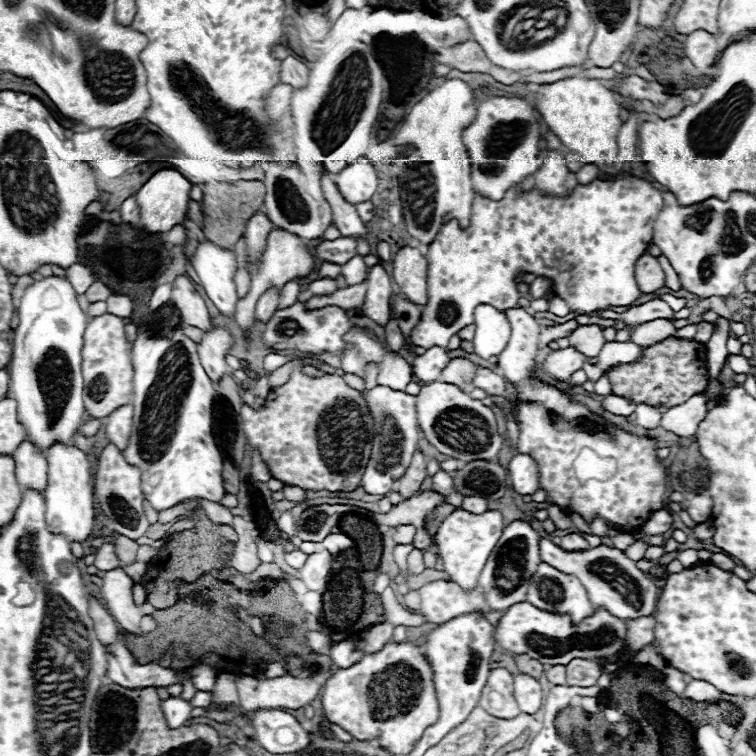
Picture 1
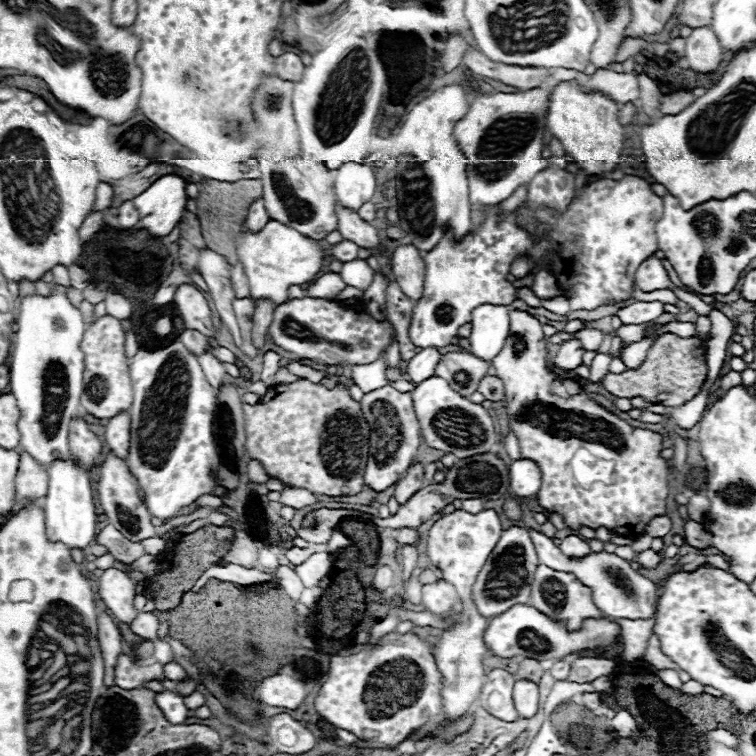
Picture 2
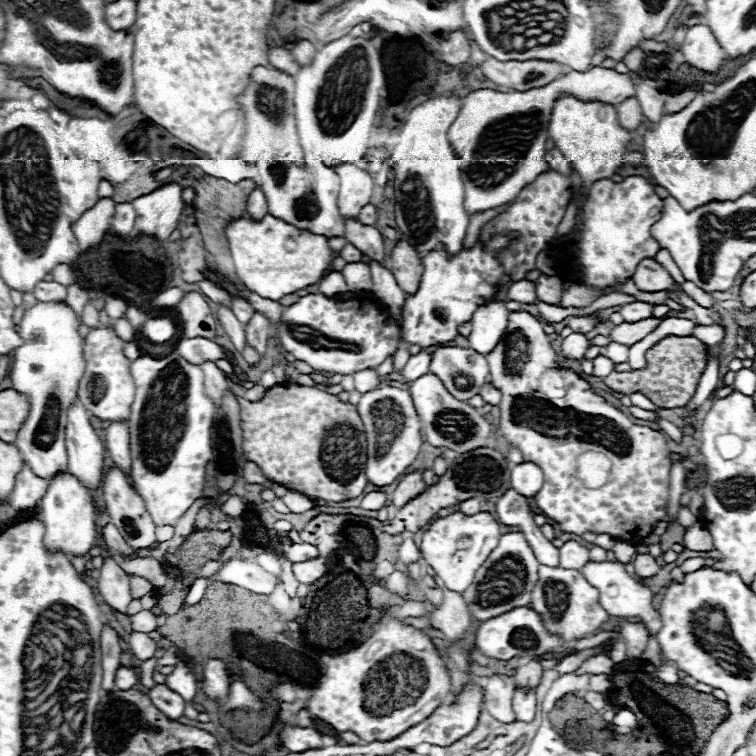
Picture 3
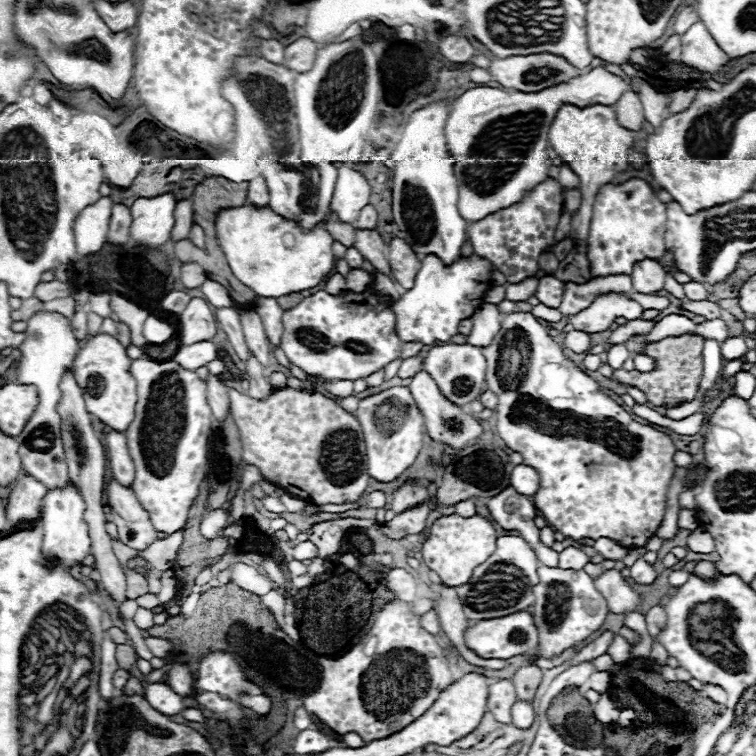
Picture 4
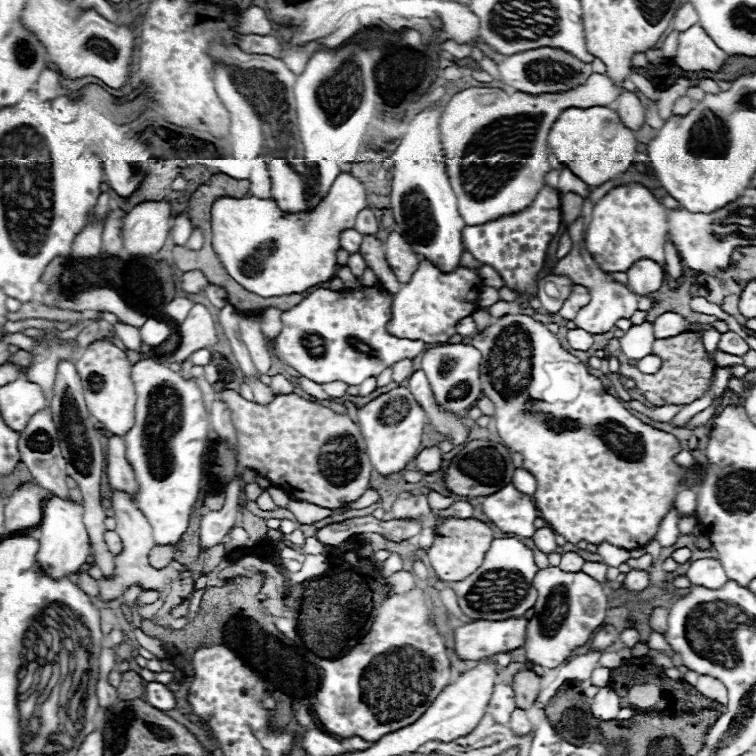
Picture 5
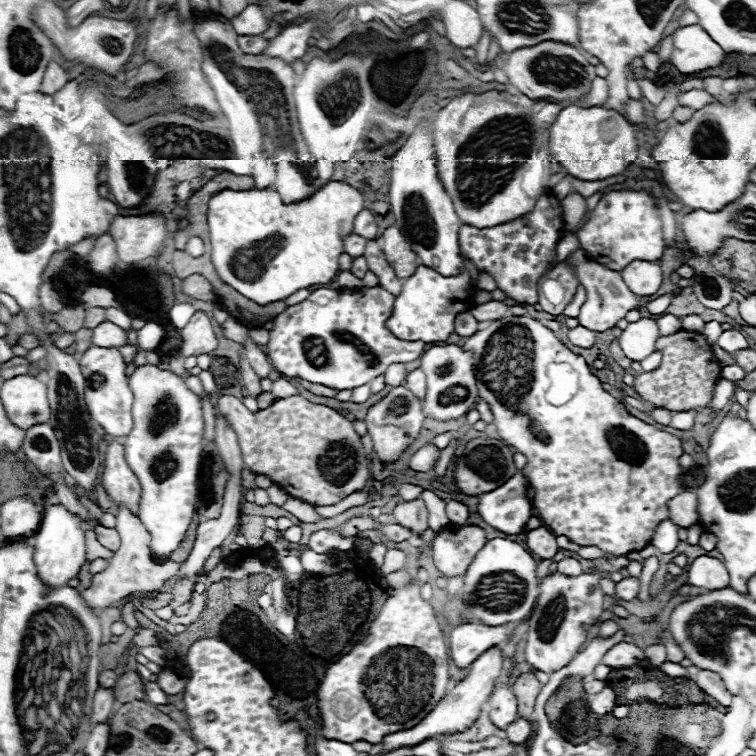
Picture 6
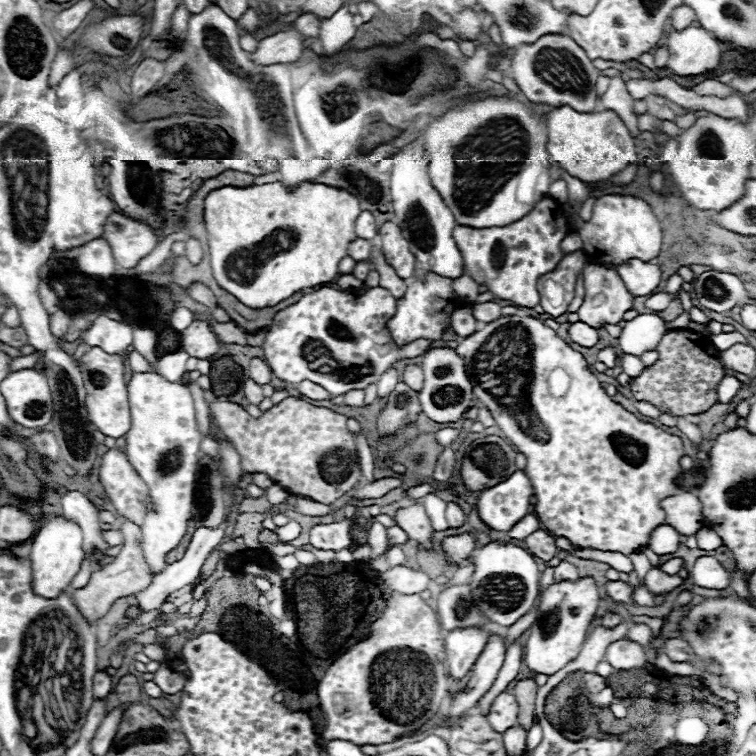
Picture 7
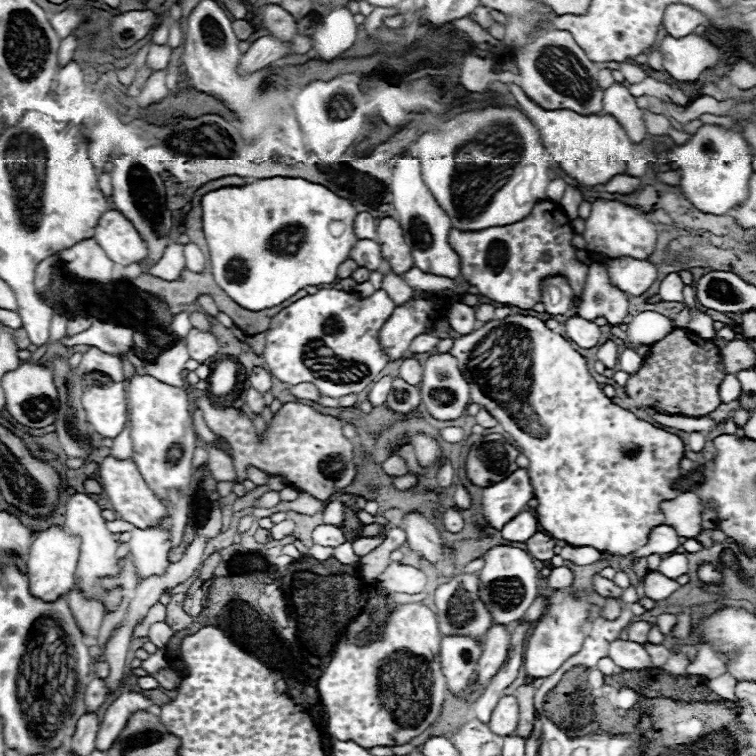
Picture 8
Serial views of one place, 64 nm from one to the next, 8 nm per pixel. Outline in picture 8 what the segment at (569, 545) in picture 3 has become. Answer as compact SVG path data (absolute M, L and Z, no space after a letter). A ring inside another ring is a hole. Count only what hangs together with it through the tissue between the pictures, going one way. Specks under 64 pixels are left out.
M556 566L556 568L552 568L548 588L550 590L554 590L554 588L568 588L572 582L574 582L574 572L568 566Z

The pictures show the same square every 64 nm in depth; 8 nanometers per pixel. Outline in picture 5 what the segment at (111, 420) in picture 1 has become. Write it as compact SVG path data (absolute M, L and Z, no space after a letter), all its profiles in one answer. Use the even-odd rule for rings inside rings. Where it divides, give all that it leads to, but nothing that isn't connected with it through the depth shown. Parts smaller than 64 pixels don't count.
M110 436L106 446L106 476L112 488L124 490L130 496L136 496L138 484L134 478L134 470L126 460L126 446L122 436Z

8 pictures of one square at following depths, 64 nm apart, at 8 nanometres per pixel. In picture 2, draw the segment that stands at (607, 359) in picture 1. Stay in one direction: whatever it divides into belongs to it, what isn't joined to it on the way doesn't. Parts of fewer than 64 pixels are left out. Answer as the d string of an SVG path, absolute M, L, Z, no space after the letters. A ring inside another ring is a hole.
M646 338L646 340L632 342L632 344L624 346L624 348L620 350L620 360L624 360L624 364L626 364L628 368L640 366L640 364L644 362L644 356L646 356L648 348L652 346L652 342L654 342L654 338Z

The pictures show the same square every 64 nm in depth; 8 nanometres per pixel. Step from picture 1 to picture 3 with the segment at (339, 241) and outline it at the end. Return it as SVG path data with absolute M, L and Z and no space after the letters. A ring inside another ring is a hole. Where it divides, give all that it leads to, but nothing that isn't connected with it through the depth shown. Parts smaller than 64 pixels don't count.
M350 242L338 252L338 256L340 258L344 258L346 262L360 262L360 256L362 256L362 252L356 248L356 246L352 246Z

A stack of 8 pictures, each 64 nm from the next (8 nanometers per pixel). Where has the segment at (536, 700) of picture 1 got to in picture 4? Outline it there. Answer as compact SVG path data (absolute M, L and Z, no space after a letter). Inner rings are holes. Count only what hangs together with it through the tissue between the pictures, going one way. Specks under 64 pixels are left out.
M516 700L516 704L512 706L512 724L516 724L518 728L528 728L534 722L534 714L534 702Z

